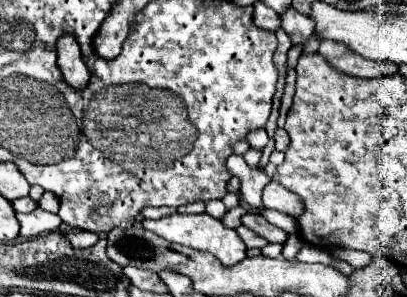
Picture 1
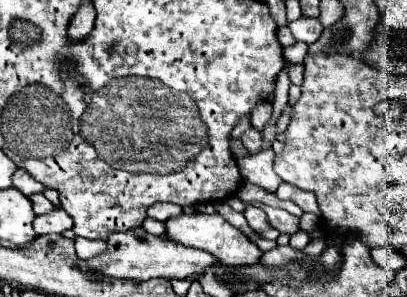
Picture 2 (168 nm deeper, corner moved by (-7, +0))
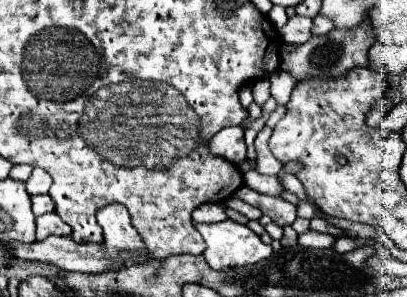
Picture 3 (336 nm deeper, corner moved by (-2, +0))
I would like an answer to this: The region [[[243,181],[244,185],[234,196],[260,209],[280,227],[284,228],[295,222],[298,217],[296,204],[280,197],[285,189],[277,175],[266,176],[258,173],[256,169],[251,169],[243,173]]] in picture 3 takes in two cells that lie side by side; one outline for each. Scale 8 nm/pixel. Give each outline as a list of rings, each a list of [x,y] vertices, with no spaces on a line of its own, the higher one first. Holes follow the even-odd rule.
[[[251,169],[247,171],[247,173],[243,173],[243,181],[250,189],[258,193],[271,195],[272,197],[280,196],[285,190],[277,175],[262,175],[262,173],[258,173],[256,169]]]
[[[245,184],[235,192],[234,196],[238,196],[242,201],[257,207],[262,213],[271,217],[273,223],[283,228],[292,225],[298,217],[296,204],[286,201],[285,198],[280,196],[272,197],[271,195],[258,193]]]

